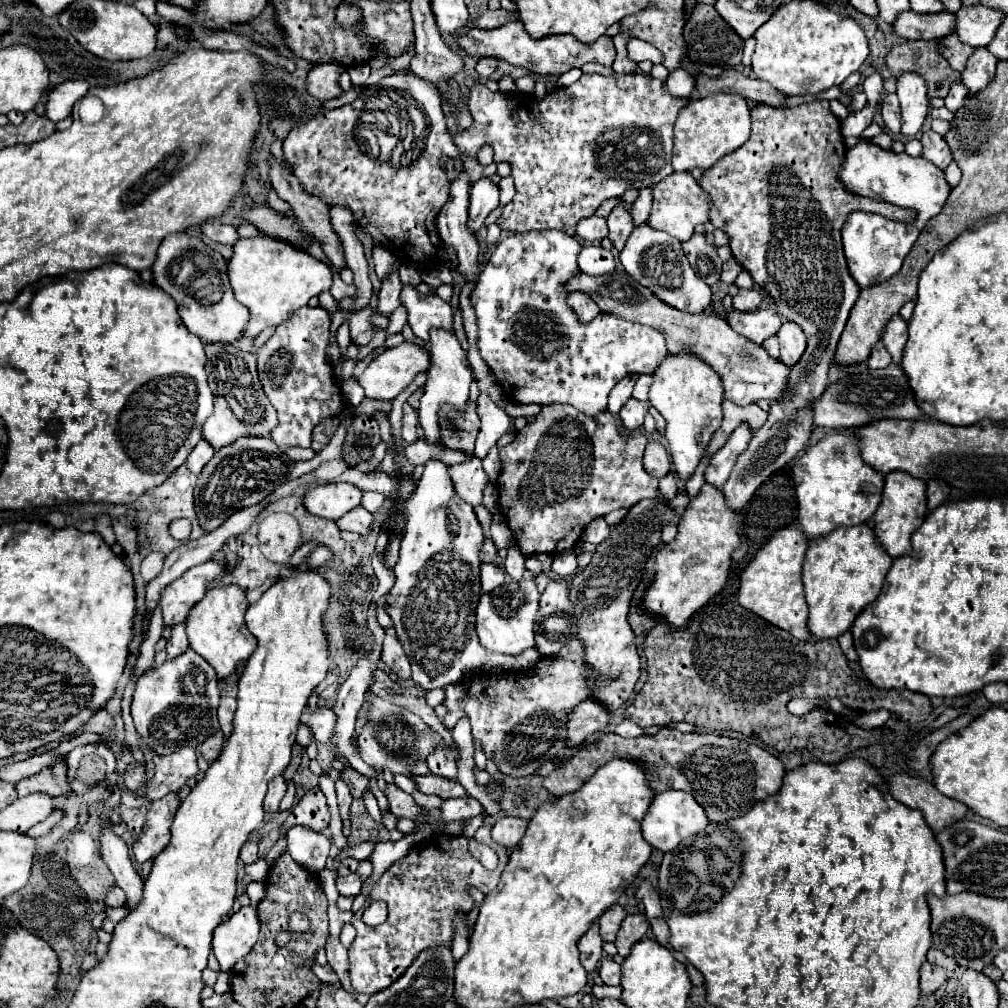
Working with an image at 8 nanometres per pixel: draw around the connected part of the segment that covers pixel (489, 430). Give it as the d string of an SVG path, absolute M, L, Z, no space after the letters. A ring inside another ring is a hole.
M481 392L477 398L477 414L481 418L481 430L475 442L474 456L483 460L487 450L509 430L511 418L503 408L493 404L487 392Z

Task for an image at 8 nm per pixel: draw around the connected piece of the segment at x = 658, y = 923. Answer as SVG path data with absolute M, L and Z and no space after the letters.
M662 918L652 919L650 925L655 939L661 944L668 944L670 932L665 920Z

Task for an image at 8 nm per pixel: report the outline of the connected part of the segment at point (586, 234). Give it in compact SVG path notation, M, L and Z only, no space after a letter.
M591 216L585 218L577 224L577 236L585 242L593 242L593 240L601 240L607 236L607 224L603 218L599 216Z

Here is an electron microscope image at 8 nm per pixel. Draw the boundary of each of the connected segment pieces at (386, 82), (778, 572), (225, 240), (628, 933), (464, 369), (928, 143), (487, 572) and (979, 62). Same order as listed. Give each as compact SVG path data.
M405 72L381 78L379 92L383 92L383 96L407 96L407 104L419 108L427 132L423 132L423 152L415 156L415 164L407 164L407 168L391 168L391 164L375 164L371 156L359 152L359 144L355 144L355 124L359 124L355 102L319 114L307 124L293 128L283 142L283 156L309 194L315 194L329 206L347 206L355 218L379 222L375 226L379 226L383 236L411 242L435 262L441 246L435 220L449 196L449 182L447 174L439 168L439 156L457 152L445 126L441 96L433 84L427 84L427 80Z
M787 526L779 528L767 544L763 544L753 560L745 566L739 578L739 590L737 590L737 602L767 620L769 624L775 624L781 630L787 630L797 640L811 640L809 628L807 628L807 604L805 604L805 592L801 582L801 566L805 560L807 540L799 528Z
M207 222L207 224L201 224L199 226L201 232L213 240L213 242L219 242L219 244L229 244L233 246L237 242L237 230L229 224L221 224L221 222Z
M643 912L629 914L621 922L621 928L619 928L619 934L617 934L617 940L615 940L615 946L617 946L619 954L623 958L629 956L631 946L637 944L639 940L643 940L647 936L647 930L649 930L649 922L647 922L647 916Z
M431 328L429 356L431 356L431 368L427 372L425 394L423 394L421 406L419 406L419 422L421 422L421 428L425 430L425 440L431 442L431 444L439 444L437 442L439 440L439 424L437 424L439 408L443 404L451 404L457 410L465 408L465 404L469 400L469 386L471 386L473 372L471 372L467 354L459 346L459 340L457 340L455 332L445 332L443 328Z
M929 130L929 132L925 132L925 134L921 136L921 144L923 144L921 156L923 156L925 160L929 160L931 164L935 164L937 168L945 170L945 168L949 166L949 162L953 160L953 158L951 158L951 150L949 150L949 146L945 144L945 140L943 140L941 134Z
M481 564L481 588L483 592L491 592L493 588L501 586L505 580L505 572L497 564Z
M975 48L967 60L965 70L961 72L963 84L973 94L983 90L995 76L995 64L997 64L997 60L995 60L995 56L991 56L991 52L987 48Z

